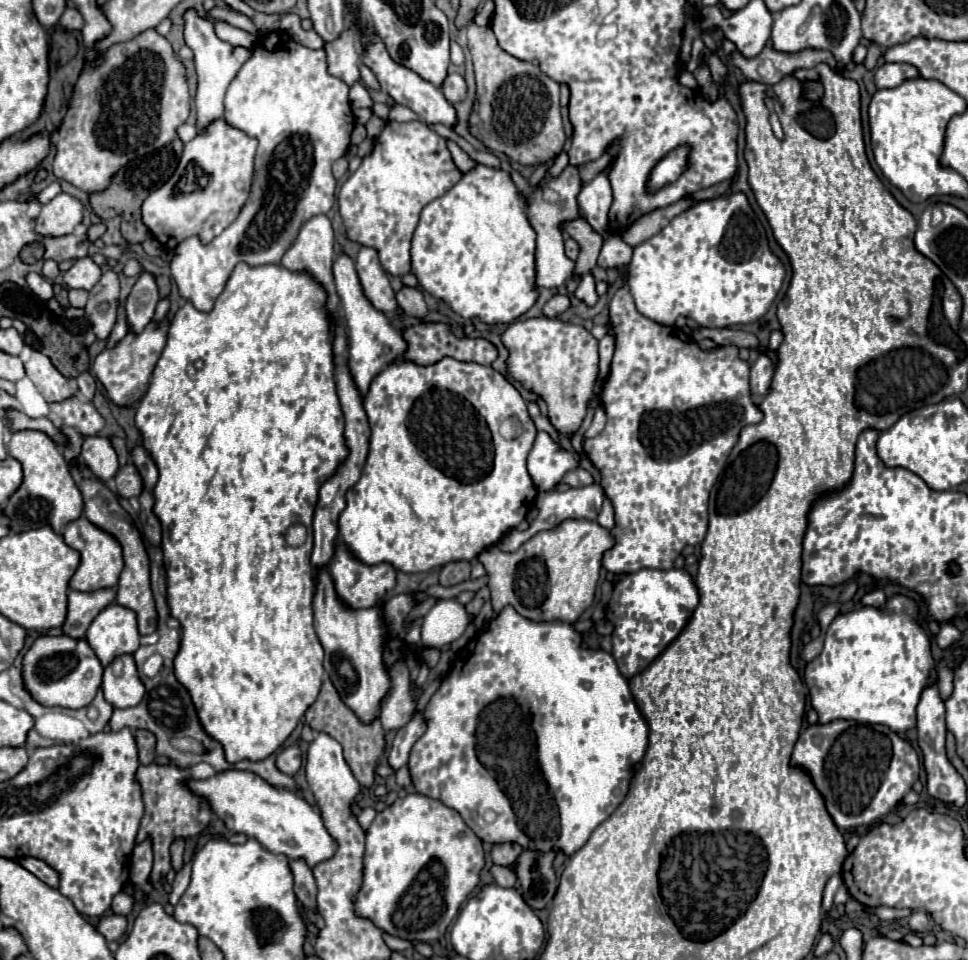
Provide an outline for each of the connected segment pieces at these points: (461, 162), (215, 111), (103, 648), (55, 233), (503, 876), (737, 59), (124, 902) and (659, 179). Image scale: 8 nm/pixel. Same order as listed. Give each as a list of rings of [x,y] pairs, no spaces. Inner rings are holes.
[[[448,140],[446,142],[448,144],[448,150],[450,150],[450,154],[452,154],[452,158],[454,158],[454,162],[456,162],[456,166],[466,174],[466,170],[472,170],[474,166],[476,166],[476,160],[474,158],[470,158],[454,140]]]
[[[188,8],[184,12],[184,40],[186,46],[194,52],[194,64],[198,74],[198,92],[196,92],[196,120],[198,130],[204,128],[210,120],[220,118],[224,114],[224,94],[240,66],[250,58],[250,50],[242,46],[232,46],[224,40],[220,40],[214,32],[214,24],[200,16],[194,8]]]
[[[110,604],[94,618],[86,632],[86,640],[94,648],[102,666],[108,666],[120,654],[134,654],[140,646],[134,610]]]
[[[58,194],[54,200],[42,206],[34,220],[34,232],[46,238],[60,238],[72,234],[74,226],[82,220],[82,202],[70,194]]]
[[[492,866],[492,874],[496,878],[496,884],[502,886],[502,888],[514,888],[516,882],[518,882],[516,874],[510,868],[504,868],[504,866]]]
[[[768,44],[756,58],[744,58],[740,52],[732,54],[732,64],[738,66],[748,80],[762,84],[780,82],[782,78],[786,78],[786,74],[792,74],[798,68],[810,68],[822,62],[828,64],[830,68],[836,66],[832,54],[824,50],[802,50],[798,54],[784,54],[776,52]]]
[[[120,892],[120,894],[114,896],[114,900],[112,900],[112,904],[110,904],[110,910],[112,910],[114,914],[126,916],[126,914],[132,910],[132,906],[134,906],[134,898],[128,896],[128,894],[124,894],[124,892]]]
[[[680,146],[676,150],[672,150],[668,156],[664,156],[664,160],[660,160],[650,174],[648,190],[654,192],[654,190],[674,182],[686,168],[686,154],[688,154],[688,148]]]

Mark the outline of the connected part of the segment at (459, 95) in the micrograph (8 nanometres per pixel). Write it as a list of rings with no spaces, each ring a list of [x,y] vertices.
[[[448,74],[446,82],[440,86],[440,90],[442,90],[444,98],[454,104],[454,102],[460,102],[464,98],[466,82],[464,82],[464,78],[460,74]]]

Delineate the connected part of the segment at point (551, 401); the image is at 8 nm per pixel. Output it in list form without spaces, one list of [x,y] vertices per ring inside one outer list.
[[[532,318],[532,320],[510,324],[502,334],[502,342],[510,350],[510,358],[508,358],[510,374],[516,380],[520,380],[526,388],[530,388],[534,394],[540,394],[544,398],[544,402],[548,404],[548,418],[560,434],[566,436],[574,434],[580,428],[586,416],[588,400],[594,394],[596,374],[598,374],[598,340],[582,326],[566,324],[554,318]]]

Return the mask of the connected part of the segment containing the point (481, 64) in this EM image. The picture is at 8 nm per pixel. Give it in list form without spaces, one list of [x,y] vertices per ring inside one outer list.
[[[470,22],[468,48],[476,74],[476,100],[468,120],[472,136],[522,166],[540,166],[554,160],[566,140],[558,104],[560,84],[548,78],[536,64],[506,54],[488,26],[478,28]]]

